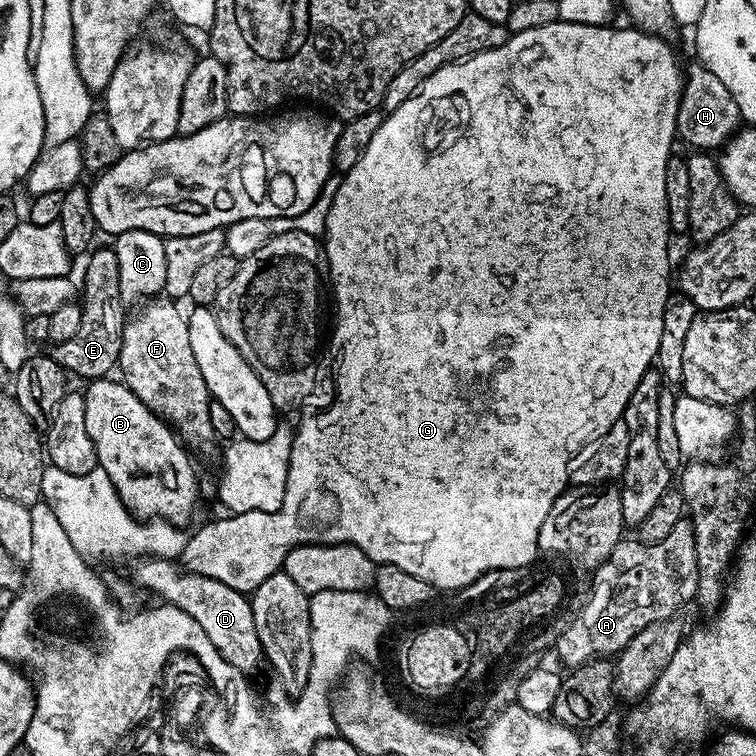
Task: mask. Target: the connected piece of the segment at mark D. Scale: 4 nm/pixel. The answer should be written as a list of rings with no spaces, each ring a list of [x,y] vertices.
[[[144,558],[139,561],[134,580],[141,589],[160,596],[161,601],[172,604],[178,610],[190,614],[202,626],[206,638],[210,638],[210,646],[222,654],[222,658],[230,666],[245,674],[253,674],[265,663],[262,642],[258,642],[258,626],[254,626],[254,610],[252,601],[245,593],[226,586],[226,582],[218,582],[214,578],[206,578],[202,574],[185,572],[179,563],[171,560]]]

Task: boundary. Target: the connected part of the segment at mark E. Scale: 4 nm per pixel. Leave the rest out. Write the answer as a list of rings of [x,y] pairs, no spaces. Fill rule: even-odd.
[[[111,247],[93,249],[80,281],[80,304],[83,310],[81,325],[73,338],[52,344],[46,354],[67,373],[84,378],[86,382],[107,377],[119,365],[122,334],[126,323],[124,299],[121,294],[118,258]],[[112,371],[112,372],[110,372]]]

